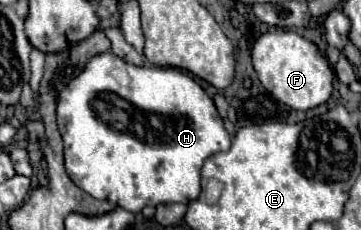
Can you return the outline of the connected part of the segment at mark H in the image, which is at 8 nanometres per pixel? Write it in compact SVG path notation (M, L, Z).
M102 53L96 55L86 69L68 83L68 87L60 93L58 97L58 129L64 139L64 159L66 159L66 171L70 179L90 193L96 199L106 199L130 213L142 211L146 205L160 205L160 203L190 203L200 195L200 167L206 157L218 153L218 151L228 151L230 149L230 135L222 125L222 117L216 111L214 101L208 97L208 93L194 81L190 73L175 67L157 66L136 66L124 63L120 57Z

